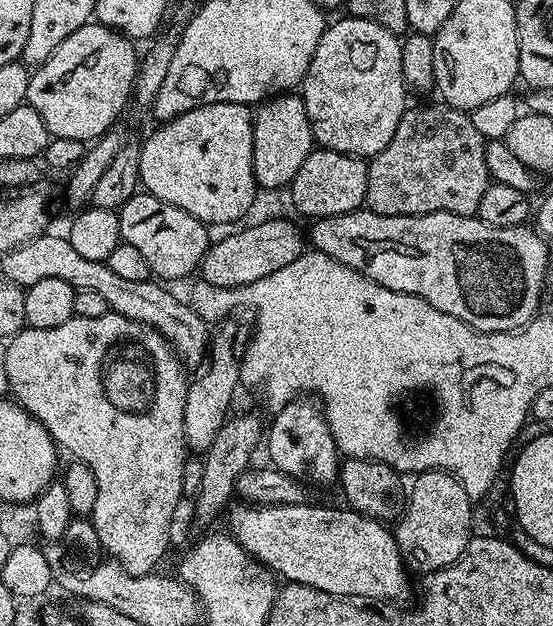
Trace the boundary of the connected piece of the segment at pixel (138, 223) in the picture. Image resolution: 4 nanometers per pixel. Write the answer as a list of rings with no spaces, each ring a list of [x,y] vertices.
[[[136,193],[118,208],[117,214],[120,240],[134,245],[145,256],[145,262],[156,280],[183,279],[200,270],[209,246],[208,224],[185,213],[185,209],[177,209],[177,205],[169,205],[146,193]]]

